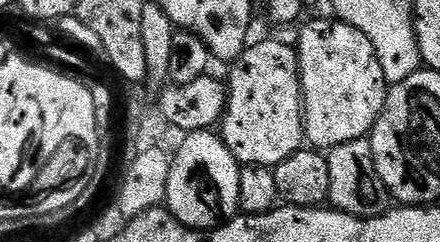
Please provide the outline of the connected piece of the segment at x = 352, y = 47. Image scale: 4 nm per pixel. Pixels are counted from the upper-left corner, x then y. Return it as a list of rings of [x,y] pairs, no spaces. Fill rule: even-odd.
[[[330,19],[303,22],[296,42],[305,142],[314,149],[367,138],[384,109],[388,90],[372,41],[353,25]]]

